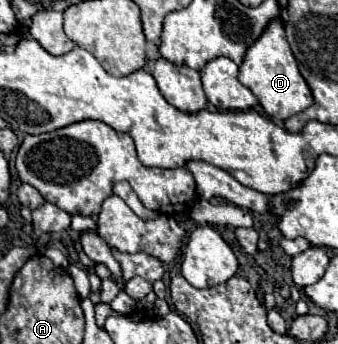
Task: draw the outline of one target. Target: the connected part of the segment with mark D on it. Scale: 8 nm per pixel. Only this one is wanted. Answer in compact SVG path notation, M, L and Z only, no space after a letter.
M273 20L263 36L247 50L245 60L239 66L239 82L247 86L257 96L263 110L277 120L287 120L289 116L313 104L313 94L297 68L297 60L291 54L291 48L285 40L285 30L279 20Z

